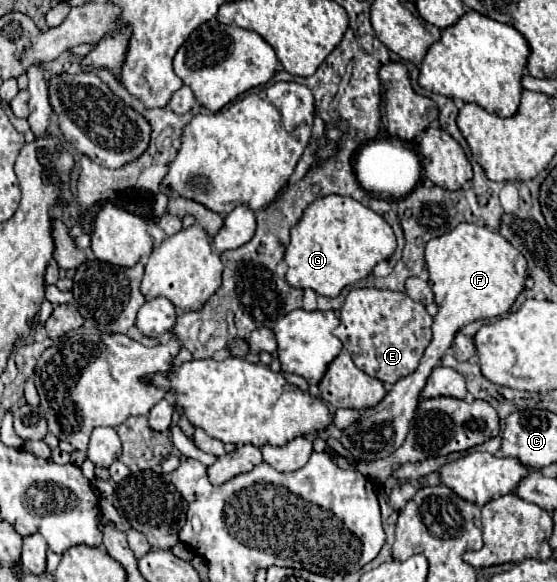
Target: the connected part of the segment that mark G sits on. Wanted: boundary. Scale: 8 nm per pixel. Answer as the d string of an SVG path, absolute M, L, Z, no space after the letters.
M327 195L315 199L291 229L291 243L285 251L287 283L295 289L313 289L317 295L337 297L347 285L367 275L379 261L395 253L397 239L391 225L373 209L351 197Z

